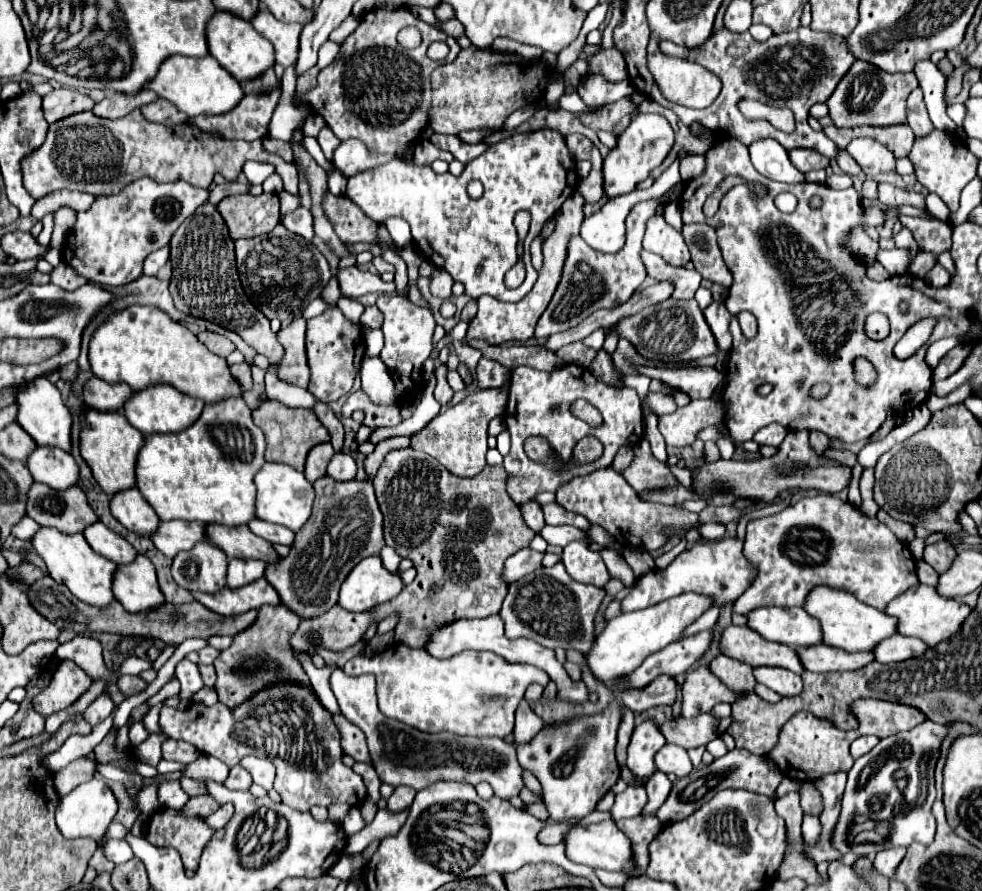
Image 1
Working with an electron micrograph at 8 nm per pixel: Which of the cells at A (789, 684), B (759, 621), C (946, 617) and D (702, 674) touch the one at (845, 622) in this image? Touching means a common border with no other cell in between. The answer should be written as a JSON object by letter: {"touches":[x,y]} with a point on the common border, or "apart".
{"A":"apart","B":{"touches":[816,619]},"C":{"touches":[891,617]},"D":"apart"}

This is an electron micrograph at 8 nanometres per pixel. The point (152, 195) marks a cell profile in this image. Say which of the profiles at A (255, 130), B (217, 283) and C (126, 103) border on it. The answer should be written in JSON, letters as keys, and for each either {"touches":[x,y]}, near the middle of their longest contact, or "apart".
{"A":"apart","B":{"touches":[185,219]},"C":"apart"}

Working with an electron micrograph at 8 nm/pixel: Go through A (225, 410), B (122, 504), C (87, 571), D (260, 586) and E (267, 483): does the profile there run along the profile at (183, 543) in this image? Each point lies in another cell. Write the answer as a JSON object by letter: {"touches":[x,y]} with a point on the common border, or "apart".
{"A":{"touches":[184,520]},"B":{"touches":[155,529]},"C":"apart","D":"apart","E":"apart"}

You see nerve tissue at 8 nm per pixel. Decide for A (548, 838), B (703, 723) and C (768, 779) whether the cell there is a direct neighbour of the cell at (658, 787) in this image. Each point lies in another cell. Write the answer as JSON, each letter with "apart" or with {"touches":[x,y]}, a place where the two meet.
{"A":"apart","B":"apart","C":{"touches":[665,799]}}

